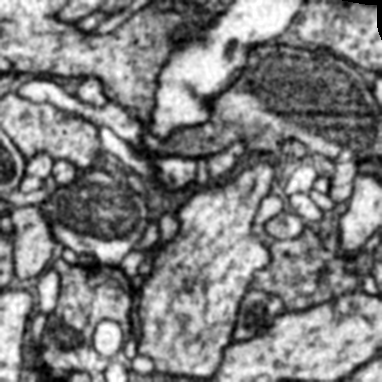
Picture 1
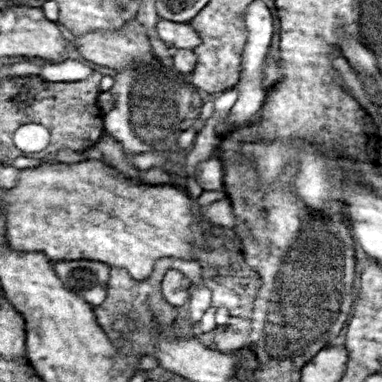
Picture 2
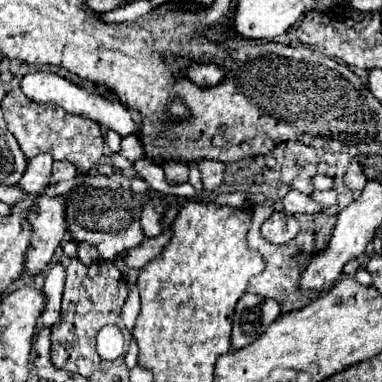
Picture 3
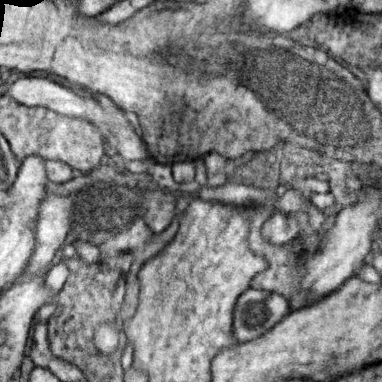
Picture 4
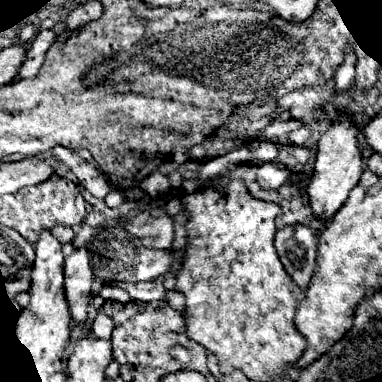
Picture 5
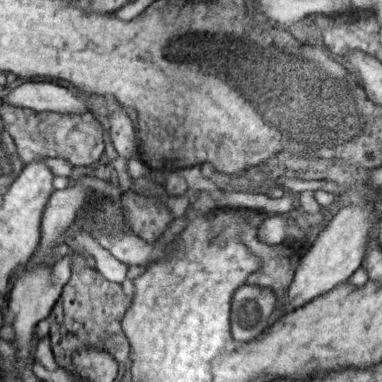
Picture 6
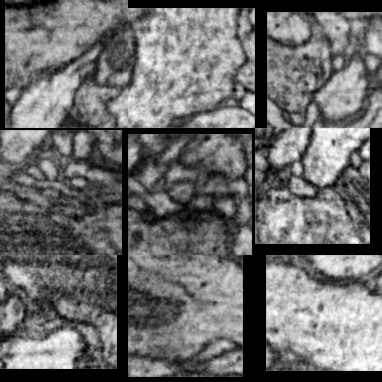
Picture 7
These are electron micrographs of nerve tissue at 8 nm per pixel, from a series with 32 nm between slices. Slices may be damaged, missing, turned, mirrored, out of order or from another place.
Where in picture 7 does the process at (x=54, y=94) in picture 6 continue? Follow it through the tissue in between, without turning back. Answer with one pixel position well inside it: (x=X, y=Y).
(x=347, y=262)

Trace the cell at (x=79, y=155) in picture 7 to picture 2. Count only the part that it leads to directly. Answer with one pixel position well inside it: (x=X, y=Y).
(x=176, y=289)

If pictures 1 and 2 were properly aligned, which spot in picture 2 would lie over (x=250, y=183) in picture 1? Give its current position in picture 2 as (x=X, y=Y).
(x=210, y=247)

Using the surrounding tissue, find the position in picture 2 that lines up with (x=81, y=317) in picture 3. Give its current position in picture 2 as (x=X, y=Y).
(x=51, y=105)

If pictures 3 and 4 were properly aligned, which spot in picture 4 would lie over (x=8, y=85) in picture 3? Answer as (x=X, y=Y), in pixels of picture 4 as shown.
(x=0, y=90)

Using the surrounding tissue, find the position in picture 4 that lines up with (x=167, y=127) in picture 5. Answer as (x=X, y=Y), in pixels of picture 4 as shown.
(x=215, y=128)

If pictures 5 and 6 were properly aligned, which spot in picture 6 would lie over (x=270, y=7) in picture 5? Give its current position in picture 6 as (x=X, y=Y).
(x=360, y=75)

